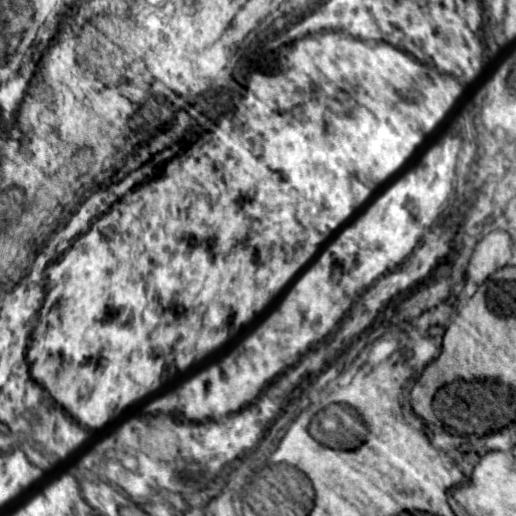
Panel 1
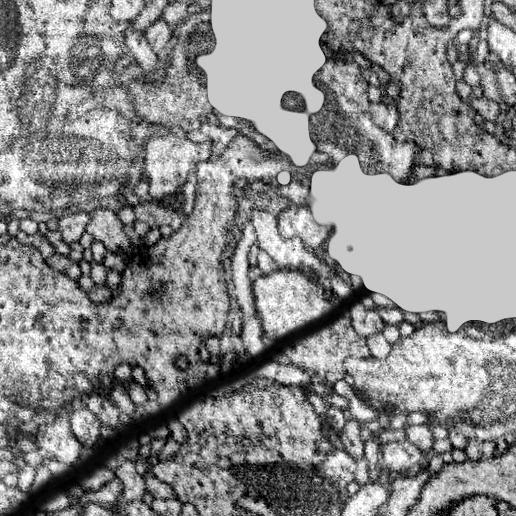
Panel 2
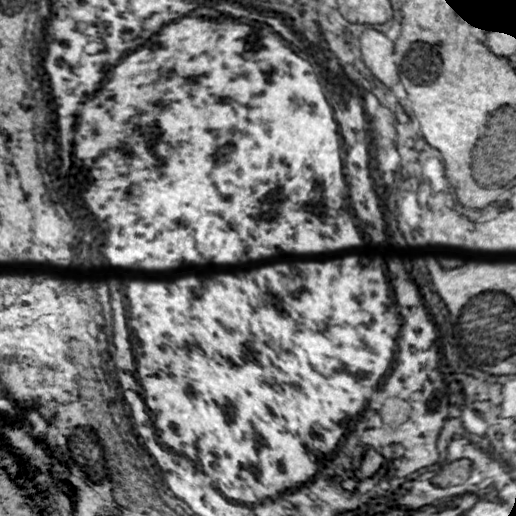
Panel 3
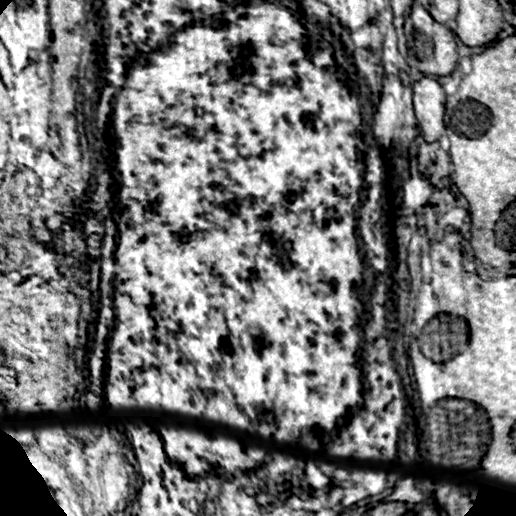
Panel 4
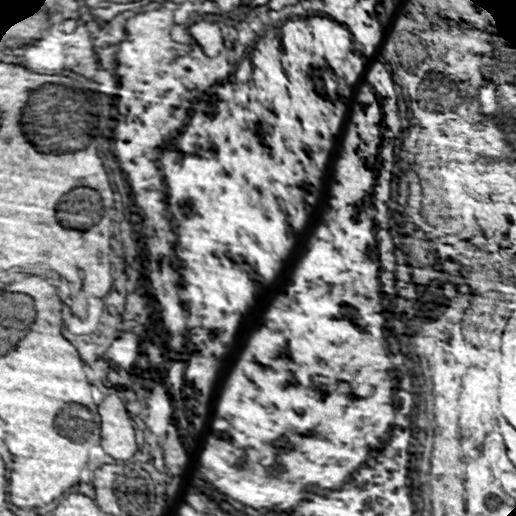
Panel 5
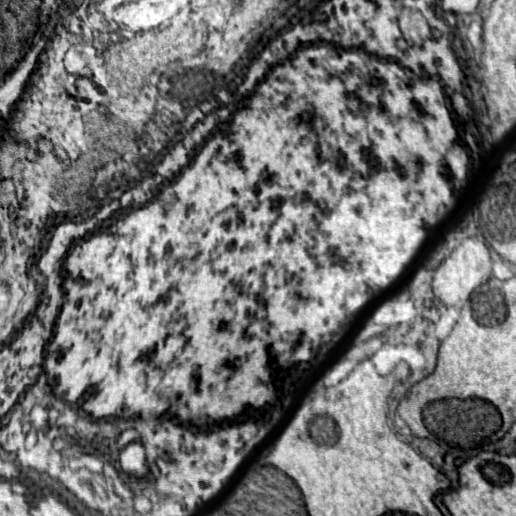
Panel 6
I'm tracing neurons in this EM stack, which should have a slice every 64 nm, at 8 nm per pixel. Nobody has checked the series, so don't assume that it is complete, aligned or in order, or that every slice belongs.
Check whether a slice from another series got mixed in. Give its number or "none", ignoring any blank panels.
2

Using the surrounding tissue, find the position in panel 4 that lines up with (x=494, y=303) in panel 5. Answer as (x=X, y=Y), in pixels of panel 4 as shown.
(x=13, y=206)

